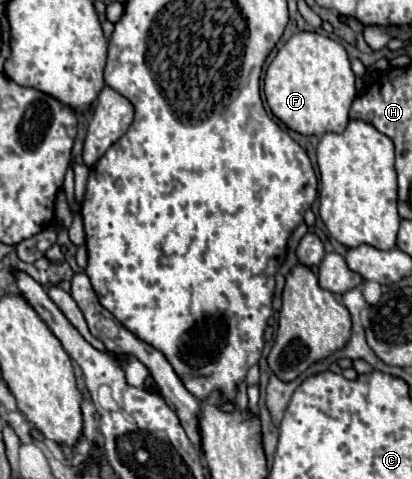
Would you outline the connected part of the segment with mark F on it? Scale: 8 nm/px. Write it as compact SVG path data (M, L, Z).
M318 33L292 35L266 71L264 95L272 113L292 131L318 137L328 131L342 133L350 121L350 105L356 99L356 77L346 49Z

